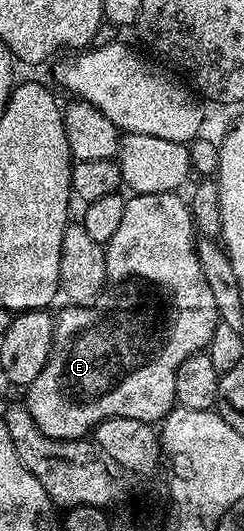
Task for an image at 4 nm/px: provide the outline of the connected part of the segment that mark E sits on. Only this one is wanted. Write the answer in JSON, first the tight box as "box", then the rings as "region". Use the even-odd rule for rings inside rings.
{"box":[25,192,220,441],"region":[[[178,192],[173,193],[136,193],[134,195],[127,197],[127,206],[125,207],[125,216],[121,218],[121,223],[117,227],[116,233],[113,235],[113,239],[109,239],[105,246],[107,251],[107,285],[109,288],[106,290],[105,295],[100,296],[98,300],[89,305],[78,305],[78,304],[68,304],[66,307],[68,309],[63,309],[60,313],[57,313],[55,317],[55,330],[53,331],[53,343],[51,344],[51,354],[49,359],[45,363],[45,367],[41,371],[41,375],[37,375],[37,379],[33,379],[33,383],[26,386],[25,393],[27,393],[27,398],[25,398],[25,404],[29,415],[33,419],[33,423],[37,423],[37,427],[45,435],[49,435],[53,439],[58,441],[77,441],[86,438],[88,434],[97,428],[105,419],[113,419],[114,417],[124,417],[125,419],[141,419],[142,421],[148,423],[159,423],[162,422],[163,418],[171,412],[172,409],[176,408],[177,402],[175,400],[175,376],[177,375],[177,367],[181,367],[181,363],[185,363],[185,359],[189,355],[194,353],[201,353],[206,350],[207,344],[213,339],[213,331],[216,325],[219,324],[220,319],[217,315],[217,303],[213,303],[213,291],[209,291],[209,283],[205,283],[205,274],[201,272],[201,263],[197,259],[197,251],[195,250],[197,244],[197,230],[195,228],[195,218],[191,215],[191,206],[186,200],[183,201],[179,198],[180,194]]]}

